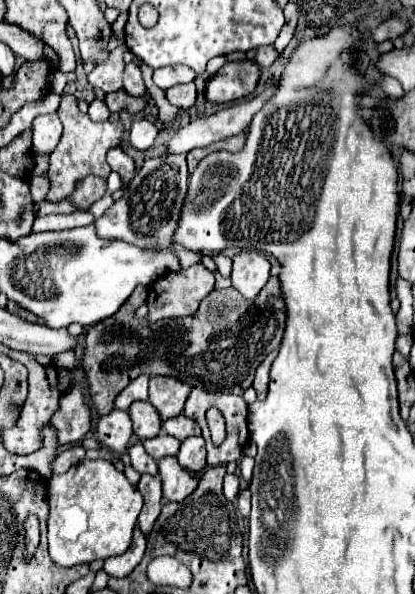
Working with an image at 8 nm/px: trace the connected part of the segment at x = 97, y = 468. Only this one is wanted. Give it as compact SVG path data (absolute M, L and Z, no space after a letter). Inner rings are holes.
M85 460L73 466L63 476L51 476L49 480L49 554L57 566L71 568L77 564L91 564L93 560L105 560L109 556L123 554L133 536L137 516L143 506L143 498L135 486L129 484L123 472L119 472L109 460ZM79 486L87 486L79 490ZM67 506L81 506L89 514L89 530L79 536L77 542L65 542L59 538L59 514Z

